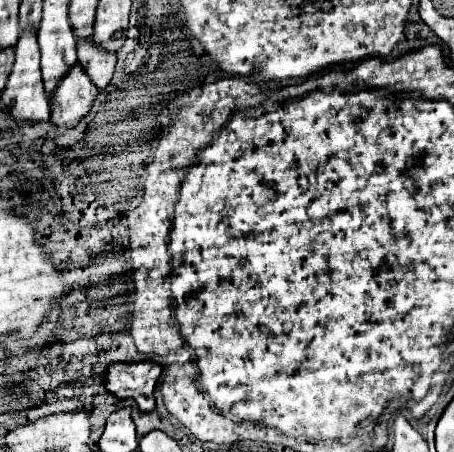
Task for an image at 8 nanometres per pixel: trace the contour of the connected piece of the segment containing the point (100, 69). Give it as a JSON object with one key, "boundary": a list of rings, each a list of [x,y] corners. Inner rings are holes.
{"boundary":[[[78,39],[78,63],[86,75],[90,75],[90,81],[94,81],[98,89],[104,89],[114,75],[116,55],[102,51],[92,43],[92,39]]]}

